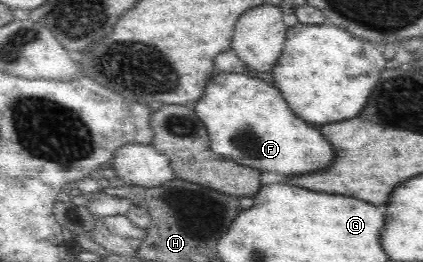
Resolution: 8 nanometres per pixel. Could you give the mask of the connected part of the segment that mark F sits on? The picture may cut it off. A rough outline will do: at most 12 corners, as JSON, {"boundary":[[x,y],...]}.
{"boundary":[[214,72],[193,105],[213,152],[301,176],[333,162],[277,87]]}

